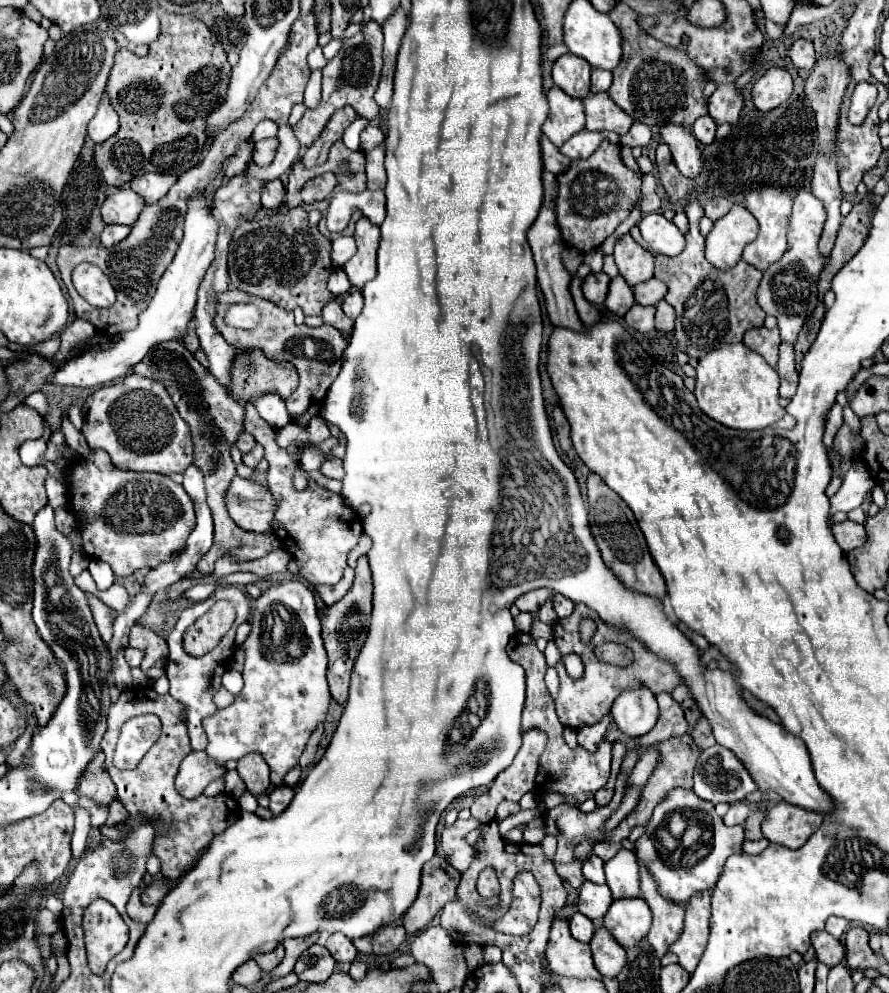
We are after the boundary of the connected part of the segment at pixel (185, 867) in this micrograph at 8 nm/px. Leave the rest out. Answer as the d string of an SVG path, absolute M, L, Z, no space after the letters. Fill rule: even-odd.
M127 688L127 690L123 690L119 700L113 702L109 708L107 732L103 736L101 748L107 756L105 768L117 786L117 798L123 802L127 812L133 816L143 814L143 812L147 816L157 814L161 818L161 822L165 826L165 834L157 836L157 840L155 840L155 856L161 860L161 874L167 880L177 882L181 876L185 876L191 870L195 860L199 860L199 856L203 856L203 850L209 848L211 840L219 832L227 830L227 826L231 824L229 816L237 814L233 808L229 808L227 794L219 794L213 798L199 796L199 798L187 800L187 798L181 798L181 794L173 786L173 780L175 780L181 760L191 752L185 716L183 716L183 704L179 704L169 694L157 694L153 688ZM125 712L132 712L132 717L136 716L138 712L155 714L161 718L161 724L163 724L161 738L157 740L157 744L153 744L153 748L145 754L145 758L133 770L119 770L111 762L111 754L115 750L115 744L117 744L119 737L119 726L125 722Z

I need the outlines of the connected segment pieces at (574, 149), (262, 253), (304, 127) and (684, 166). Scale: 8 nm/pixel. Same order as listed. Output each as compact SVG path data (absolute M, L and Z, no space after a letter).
M581 130L575 136L571 136L559 150L561 150L561 154L565 154L569 158L587 158L597 150L601 140L605 140L605 138L609 142L615 142L615 144L619 142L619 136L613 134L613 132L587 132L587 130Z
M297 206L297 208L291 208L287 214L273 212L253 220L241 220L237 224L233 232L233 240L229 244L229 276L233 286L241 292L265 298L287 310L293 310L295 306L299 306L303 308L305 316L311 316L311 314L321 316L323 304L329 304L331 300L335 300L335 296L327 288L327 278L333 272L333 262L329 254L331 254L331 240L325 238L317 230L317 226L311 226L307 222L307 212L301 206Z
M369 20L365 22L361 32L343 42L337 56L329 60L327 66L323 68L323 98L317 108L307 108L303 118L295 124L295 136L299 144L309 148L321 136L333 112L345 106L351 106L361 118L375 120L381 110L379 104L373 100L373 94L381 80L381 66L383 66L383 32L377 22Z
M665 124L659 128L661 138L671 148L673 160L683 176L697 176L701 172L701 152L693 132L683 124Z

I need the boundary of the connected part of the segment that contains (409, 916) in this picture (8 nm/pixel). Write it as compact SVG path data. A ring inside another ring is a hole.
M433 856L423 866L419 896L403 918L407 934L423 930L447 902L455 900L459 882L461 874L449 862L443 856Z

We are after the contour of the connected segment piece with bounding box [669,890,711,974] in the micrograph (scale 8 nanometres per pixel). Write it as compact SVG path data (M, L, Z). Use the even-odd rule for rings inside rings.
M703 890L697 892L695 896L691 896L691 900L687 902L687 912L685 912L685 926L683 932L679 936L679 940L675 940L675 944L671 944L669 952L679 956L679 964L691 974L701 958L701 954L707 948L707 936L711 932L711 890Z

